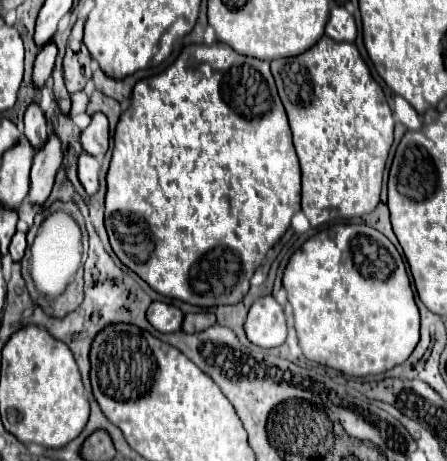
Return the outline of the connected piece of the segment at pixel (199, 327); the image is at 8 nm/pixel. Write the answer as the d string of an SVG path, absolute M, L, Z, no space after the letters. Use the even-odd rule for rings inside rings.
M206 311L206 313L188 313L184 317L184 325L182 325L182 331L186 333L196 333L196 331L204 331L208 329L210 325L216 323L216 315Z

